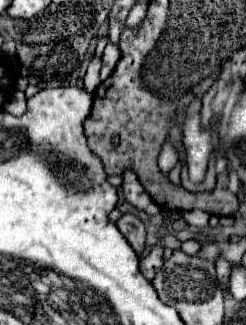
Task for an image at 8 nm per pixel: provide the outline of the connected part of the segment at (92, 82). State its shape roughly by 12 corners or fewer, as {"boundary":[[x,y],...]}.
{"boundary":[[91,60],[83,88],[93,94],[99,86],[101,60]]}

